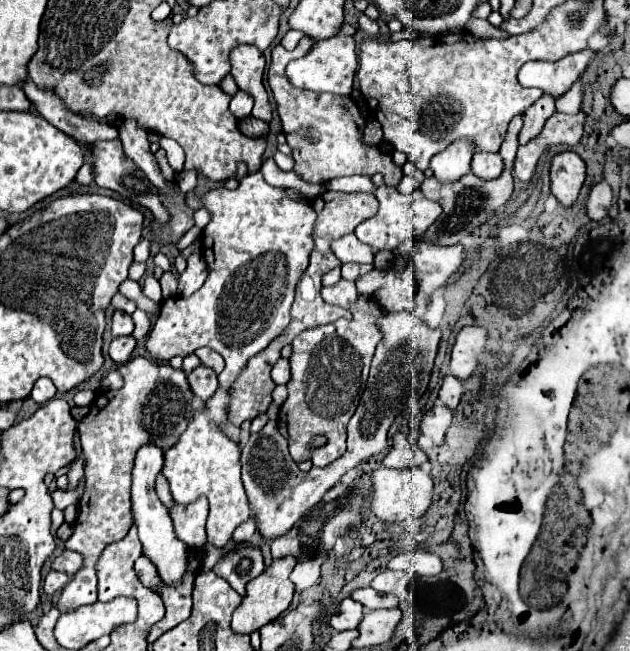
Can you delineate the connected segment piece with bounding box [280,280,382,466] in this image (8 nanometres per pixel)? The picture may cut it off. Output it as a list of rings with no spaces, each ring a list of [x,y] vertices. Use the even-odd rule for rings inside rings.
[[[348,280],[322,288],[320,294],[326,304],[336,304],[348,310],[350,318],[340,318],[326,326],[306,330],[292,340],[292,378],[288,382],[288,398],[280,408],[280,416],[284,420],[282,434],[288,434],[290,456],[294,462],[310,458],[314,466],[328,466],[346,452],[346,424],[360,402],[368,380],[372,354],[376,344],[382,340],[382,334],[374,322],[382,316],[382,308],[374,298],[358,294],[354,282]],[[316,434],[326,436],[328,444],[310,450],[308,442]]]

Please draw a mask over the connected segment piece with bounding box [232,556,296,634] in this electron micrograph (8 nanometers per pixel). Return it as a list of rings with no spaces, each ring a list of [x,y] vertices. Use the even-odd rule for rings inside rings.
[[[284,556],[282,560],[272,560],[272,564],[262,572],[262,576],[250,580],[246,584],[246,596],[242,598],[240,606],[232,614],[232,630],[240,634],[252,634],[254,630],[270,624],[276,620],[292,602],[294,596],[294,584],[290,582],[288,574],[294,568],[296,560],[292,556]]]

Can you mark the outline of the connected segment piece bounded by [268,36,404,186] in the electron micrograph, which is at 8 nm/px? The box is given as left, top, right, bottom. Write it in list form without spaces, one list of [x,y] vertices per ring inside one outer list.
[[[304,36],[292,52],[282,46],[276,46],[272,50],[272,66],[268,70],[268,84],[276,98],[282,132],[286,136],[288,146],[292,148],[294,172],[310,184],[322,184],[338,176],[382,174],[386,186],[398,186],[400,178],[404,176],[402,168],[396,166],[392,158],[388,154],[382,154],[376,146],[366,146],[360,142],[364,118],[360,116],[360,110],[350,96],[328,96],[310,90],[298,90],[288,82],[286,64],[290,60],[306,56],[310,46],[314,44],[316,42],[312,38]]]

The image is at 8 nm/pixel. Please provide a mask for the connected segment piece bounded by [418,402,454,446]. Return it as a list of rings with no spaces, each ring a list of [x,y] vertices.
[[[434,402],[434,406],[422,416],[420,424],[418,424],[418,434],[424,434],[428,438],[432,438],[432,442],[436,446],[440,446],[444,442],[444,434],[448,430],[448,426],[452,424],[452,410],[446,408],[444,404]]]

